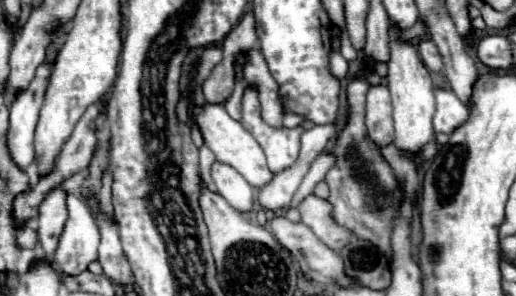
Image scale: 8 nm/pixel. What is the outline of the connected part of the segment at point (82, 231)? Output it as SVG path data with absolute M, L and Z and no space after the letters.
M68 194L68 222L60 236L60 244L54 256L54 266L66 274L80 274L90 262L98 260L98 226L86 206L74 194Z

